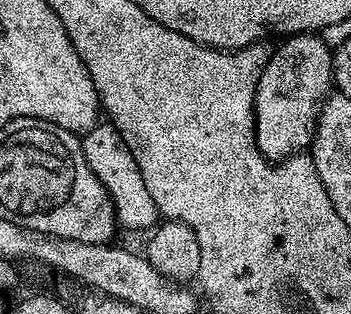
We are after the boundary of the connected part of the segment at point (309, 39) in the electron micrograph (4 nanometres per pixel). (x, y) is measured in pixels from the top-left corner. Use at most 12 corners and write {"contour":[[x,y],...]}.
{"contour":[[284,38],[257,80],[253,126],[274,163],[313,144],[334,50]]}

